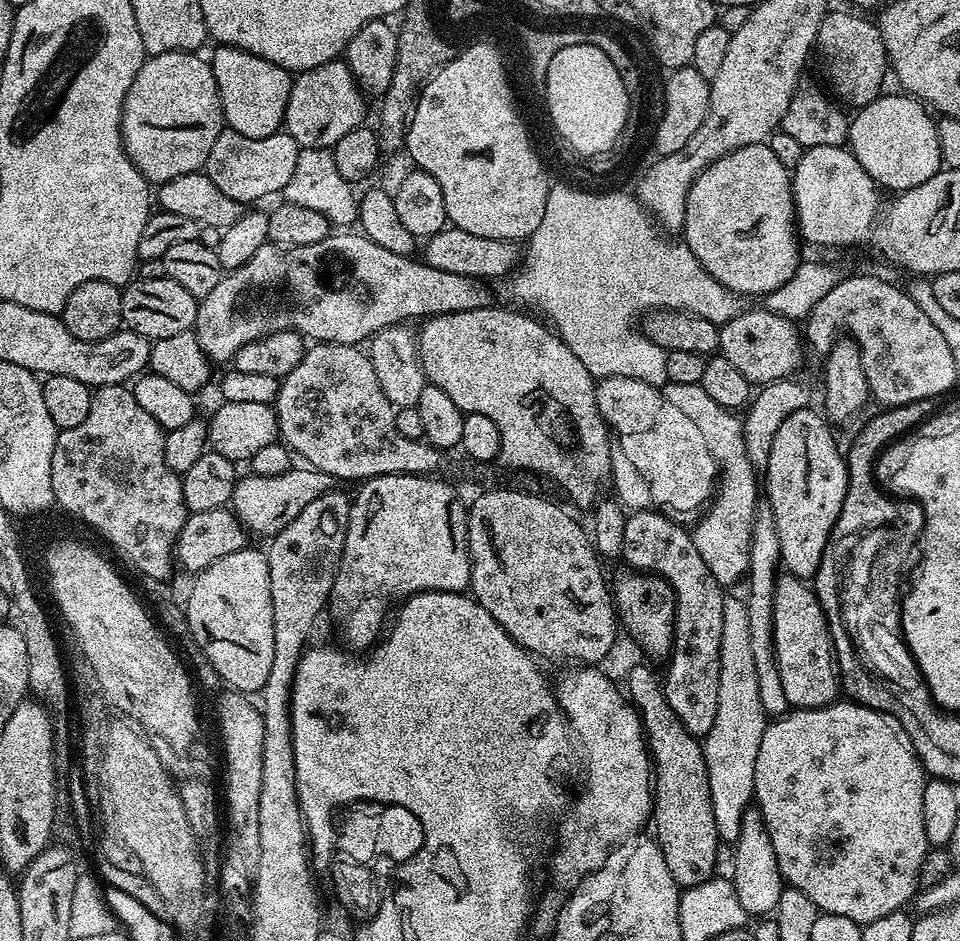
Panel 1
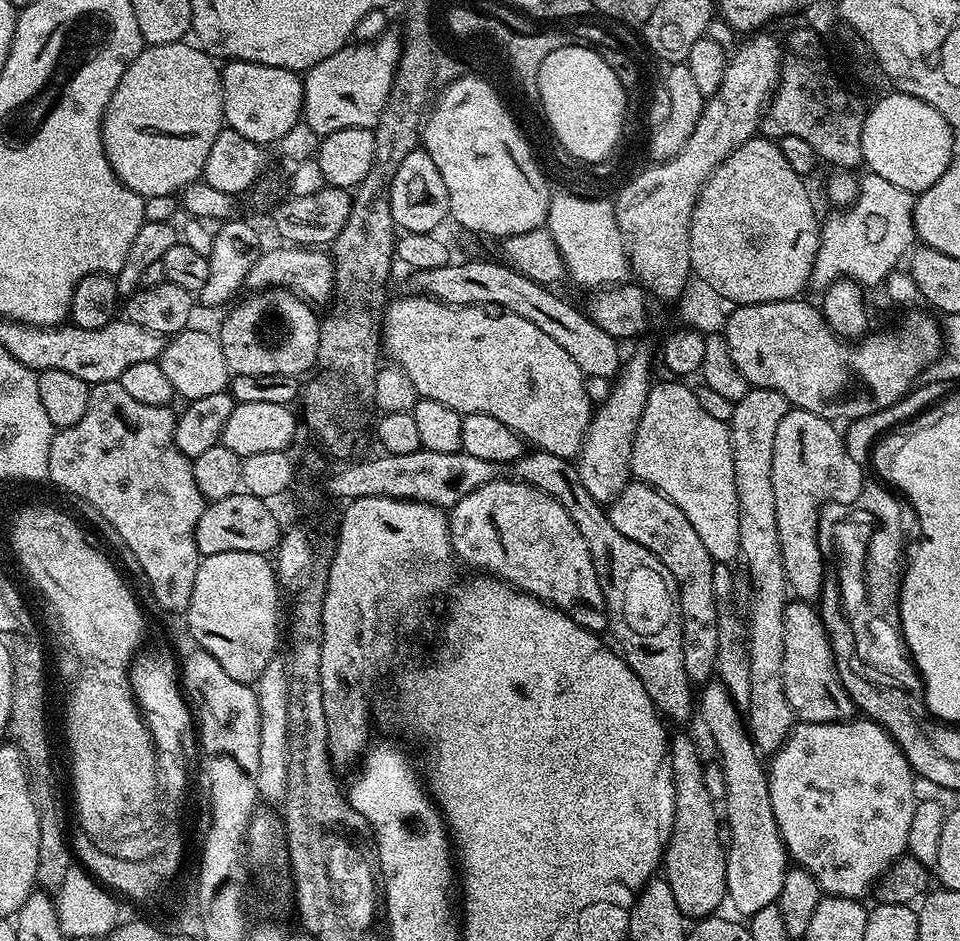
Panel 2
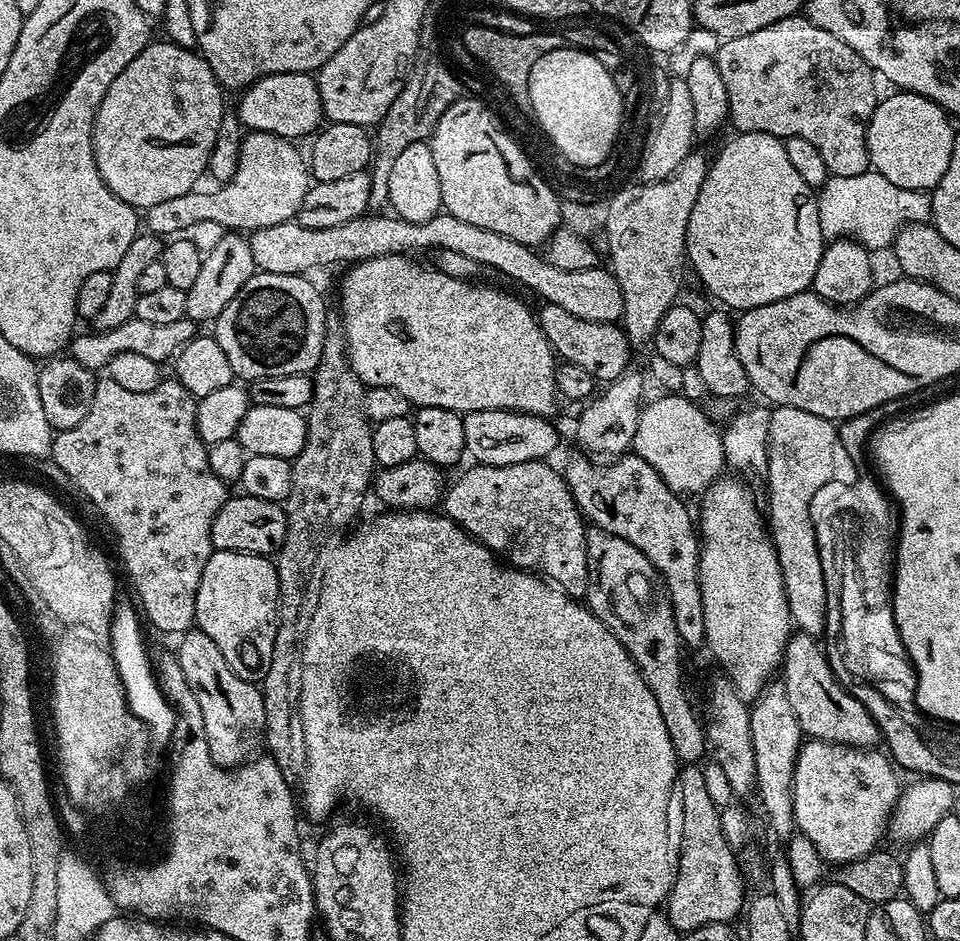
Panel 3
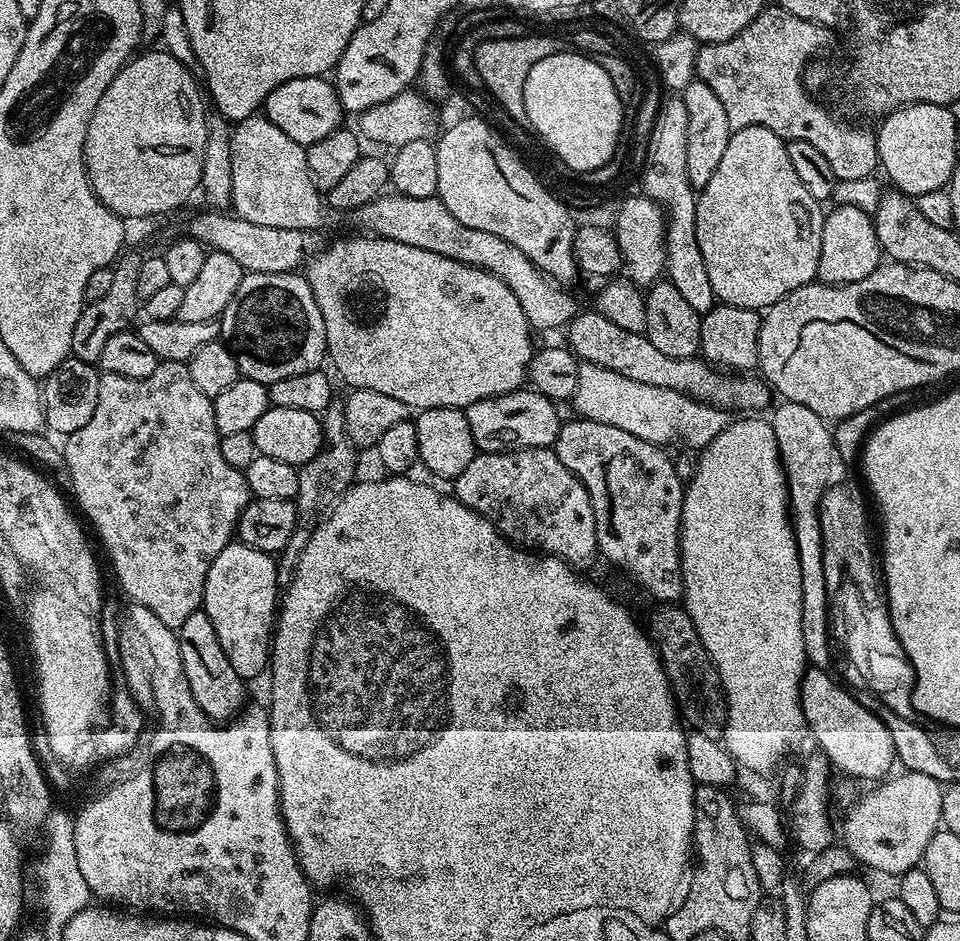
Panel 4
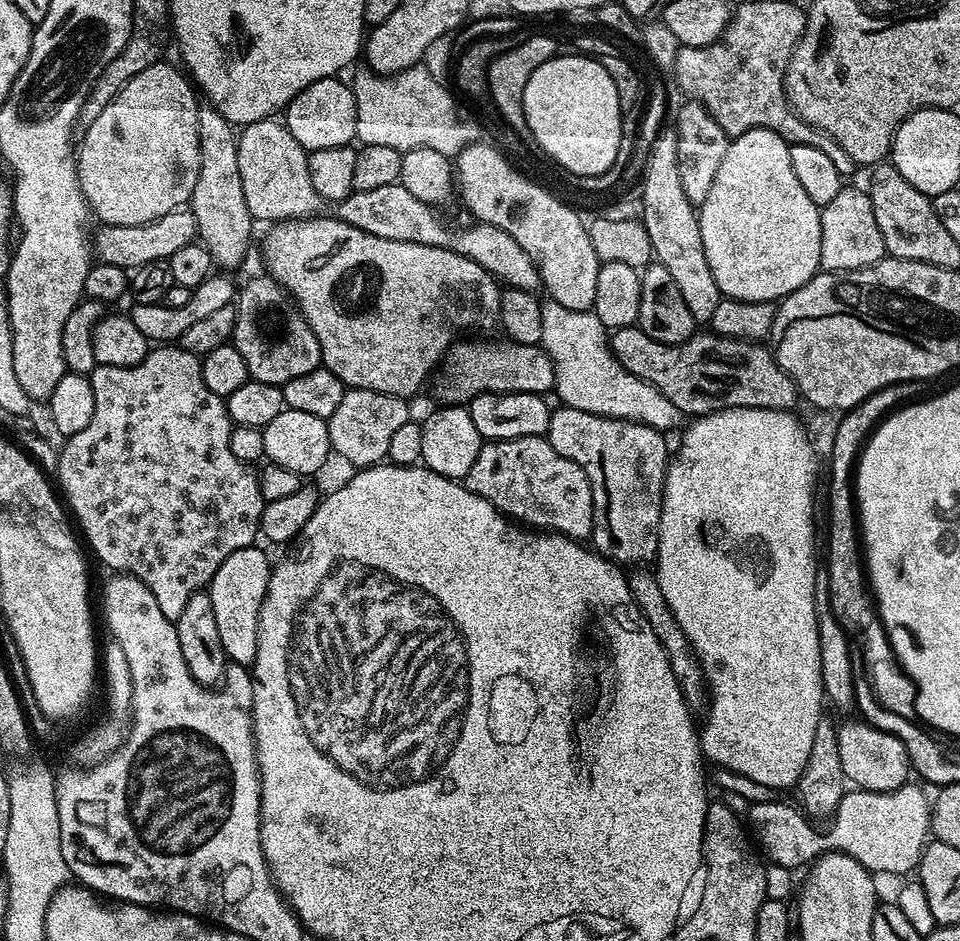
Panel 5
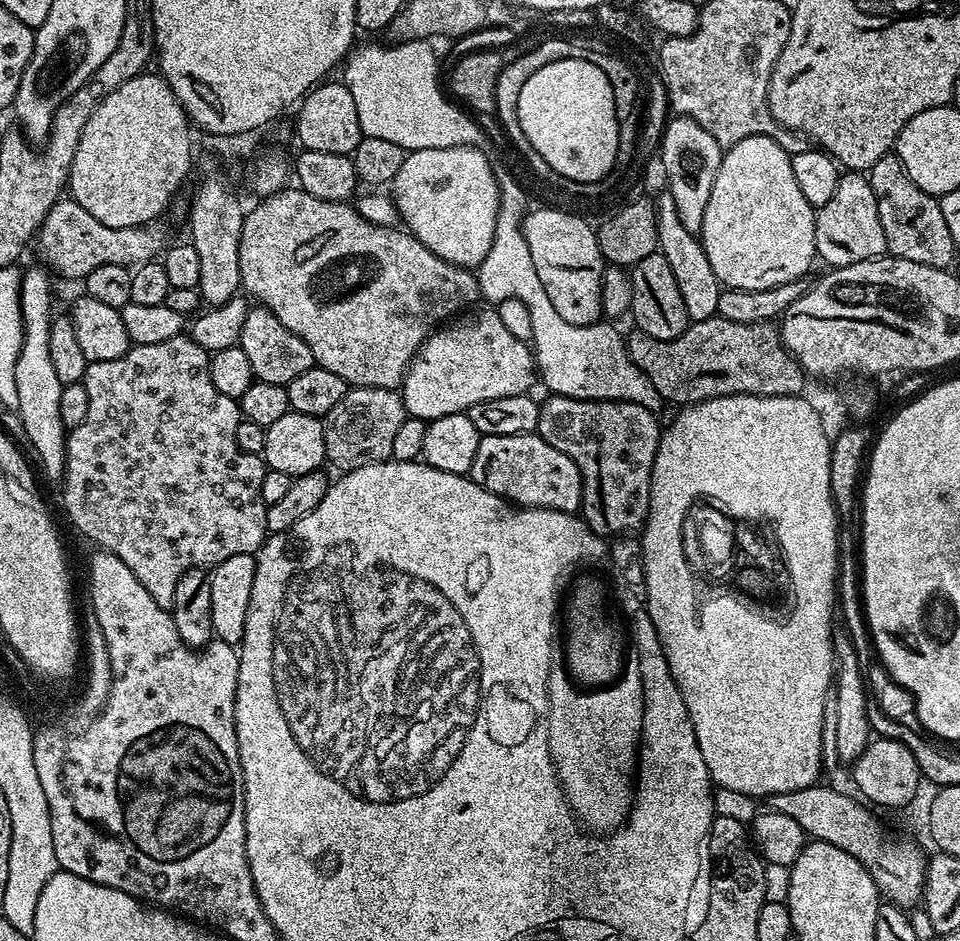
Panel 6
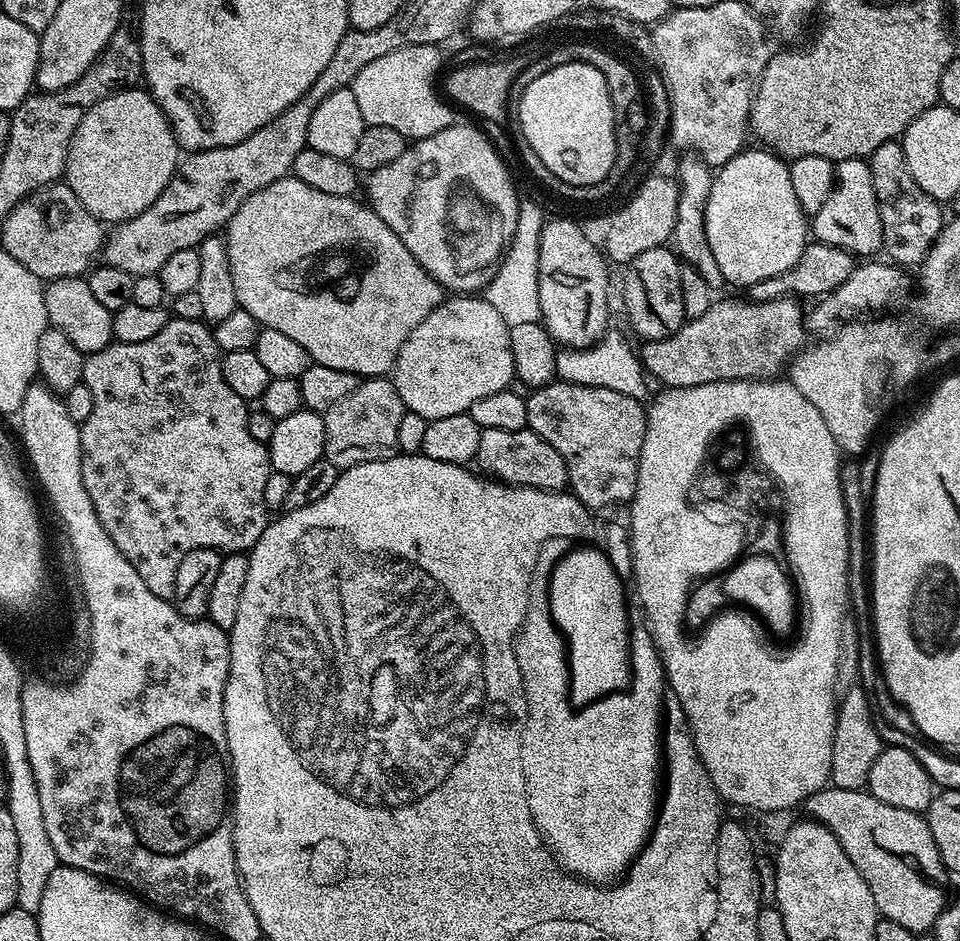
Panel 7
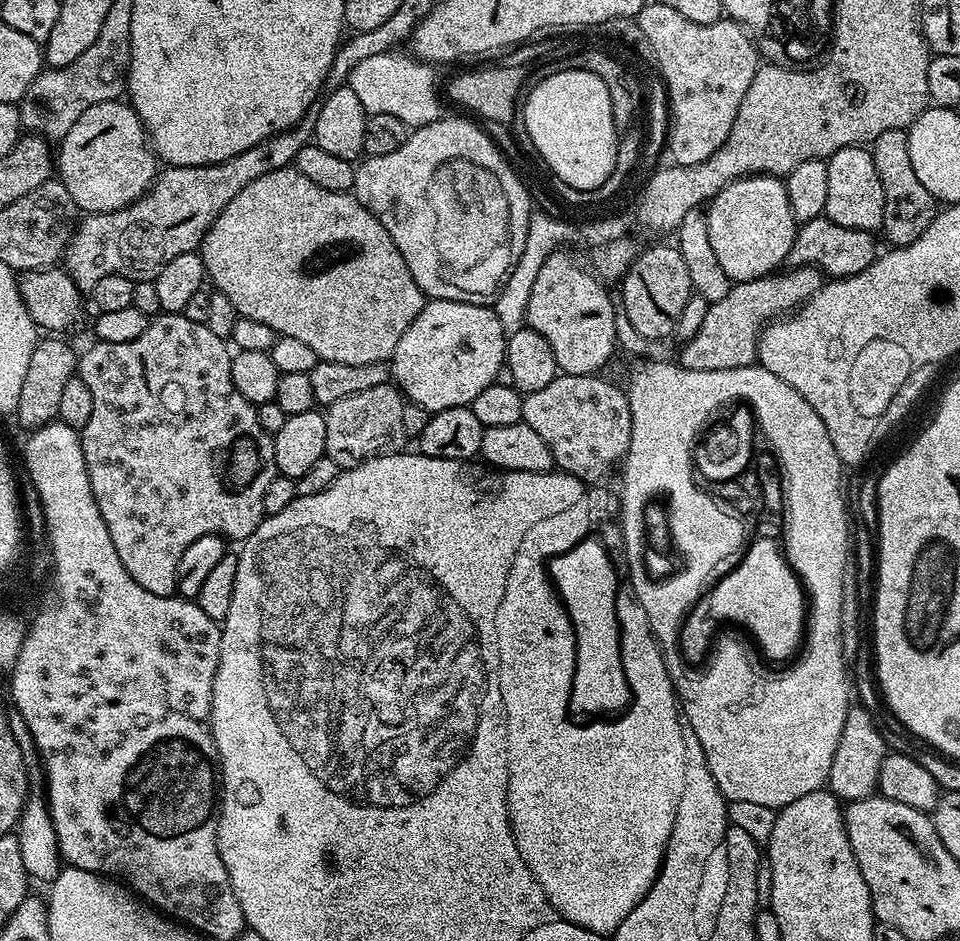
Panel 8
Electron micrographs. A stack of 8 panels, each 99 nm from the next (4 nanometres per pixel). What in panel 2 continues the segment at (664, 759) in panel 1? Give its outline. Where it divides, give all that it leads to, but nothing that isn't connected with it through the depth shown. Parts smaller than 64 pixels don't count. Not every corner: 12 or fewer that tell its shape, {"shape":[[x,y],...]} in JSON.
{"shape":[[673,739],[662,871],[686,918],[725,903],[726,847],[692,740]]}

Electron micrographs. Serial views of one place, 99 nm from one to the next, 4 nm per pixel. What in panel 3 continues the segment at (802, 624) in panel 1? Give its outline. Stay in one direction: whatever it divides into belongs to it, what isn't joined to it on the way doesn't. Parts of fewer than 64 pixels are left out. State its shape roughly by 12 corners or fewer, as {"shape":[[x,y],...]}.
{"shape":[[817,637],[784,647],[801,733],[872,748],[878,726],[836,679]]}

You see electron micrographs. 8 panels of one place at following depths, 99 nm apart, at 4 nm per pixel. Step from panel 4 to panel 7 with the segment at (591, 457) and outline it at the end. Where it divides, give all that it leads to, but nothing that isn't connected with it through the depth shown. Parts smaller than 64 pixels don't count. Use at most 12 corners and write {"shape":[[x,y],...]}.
{"shape":[[556,378],[528,429],[566,462],[589,510],[636,489],[645,405]]}

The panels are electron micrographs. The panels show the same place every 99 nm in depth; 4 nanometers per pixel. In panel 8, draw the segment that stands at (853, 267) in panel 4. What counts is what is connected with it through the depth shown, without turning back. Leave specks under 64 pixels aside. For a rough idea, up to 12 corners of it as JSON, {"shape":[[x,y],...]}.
{"shape":[[867,147],[829,156],[824,215],[876,234],[886,198]]}

